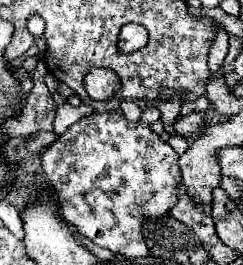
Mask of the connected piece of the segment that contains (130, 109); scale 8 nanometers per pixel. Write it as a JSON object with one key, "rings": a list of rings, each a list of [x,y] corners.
{"rings":[[[124,100],[122,102],[122,114],[124,114],[124,118],[128,118],[128,122],[138,122],[138,118],[140,118],[140,114],[142,114],[142,110],[138,108],[138,104],[136,102],[128,102],[128,100]]]}

